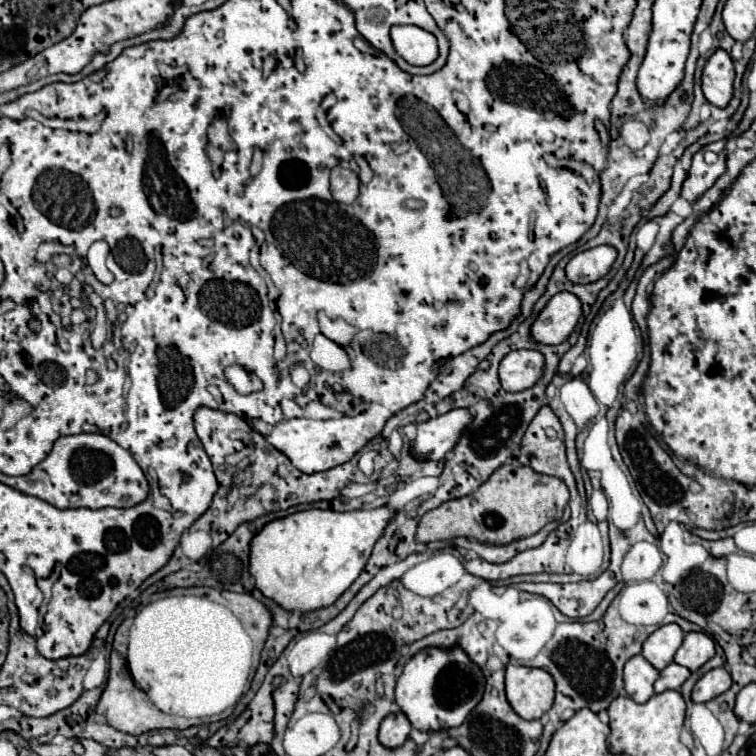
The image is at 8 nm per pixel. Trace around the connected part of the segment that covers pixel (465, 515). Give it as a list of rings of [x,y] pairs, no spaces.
[[[505,464],[491,474],[491,478],[473,494],[449,500],[429,510],[417,528],[417,540],[435,542],[451,538],[473,538],[481,544],[503,546],[537,534],[547,522],[561,520],[569,502],[565,482],[553,476],[543,476],[527,466]]]

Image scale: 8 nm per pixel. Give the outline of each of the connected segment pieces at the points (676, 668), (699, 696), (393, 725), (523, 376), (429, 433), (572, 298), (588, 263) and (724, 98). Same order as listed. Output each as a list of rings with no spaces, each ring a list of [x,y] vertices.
[[[669,664],[665,670],[661,670],[659,674],[659,680],[655,682],[655,692],[661,694],[665,690],[679,690],[681,684],[689,678],[689,670],[685,666],[679,666],[679,664]]]
[[[713,668],[705,676],[699,678],[699,682],[693,688],[693,702],[709,702],[717,696],[721,696],[731,686],[731,676],[723,668]]]
[[[403,712],[389,714],[389,716],[381,722],[379,742],[381,742],[385,748],[399,748],[399,746],[407,740],[409,730],[411,730],[411,722],[407,720],[407,716],[405,716]]]
[[[539,350],[509,352],[499,366],[499,378],[507,392],[521,392],[535,386],[543,374],[545,358]]]
[[[465,408],[449,410],[443,416],[435,416],[427,422],[417,424],[417,438],[413,442],[413,452],[417,458],[425,460],[443,460],[457,438],[461,438],[461,430],[473,422],[473,414]]]
[[[559,292],[531,326],[531,336],[541,344],[561,344],[575,330],[581,314],[581,300],[571,292]]]
[[[597,246],[573,256],[567,264],[567,278],[575,284],[591,284],[603,278],[617,258],[613,246]]]
[[[717,50],[705,64],[703,70],[703,94],[719,108],[725,108],[733,98],[733,60],[725,50]]]

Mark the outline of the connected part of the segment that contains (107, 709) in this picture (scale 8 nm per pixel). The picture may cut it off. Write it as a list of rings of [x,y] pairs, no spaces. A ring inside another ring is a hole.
[[[113,662],[107,686],[105,686],[101,700],[97,704],[97,714],[105,716],[109,726],[113,726],[119,732],[127,732],[127,734],[143,734],[143,732],[157,730],[157,728],[179,728],[179,730],[183,730],[183,728],[201,724],[199,720],[169,716],[169,714],[163,714],[161,710],[157,710],[157,706],[153,706],[153,702],[147,698],[147,694],[135,686],[125,662]]]

